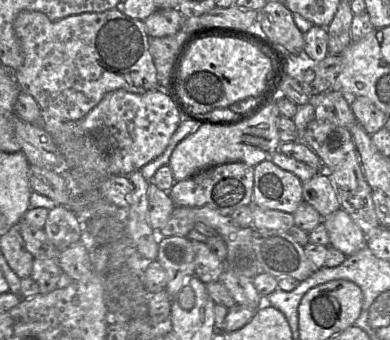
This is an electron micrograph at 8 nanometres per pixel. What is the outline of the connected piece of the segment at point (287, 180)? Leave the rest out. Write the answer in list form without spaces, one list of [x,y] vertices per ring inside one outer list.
[[[266,159],[254,166],[253,204],[294,214],[303,201],[301,180]]]

